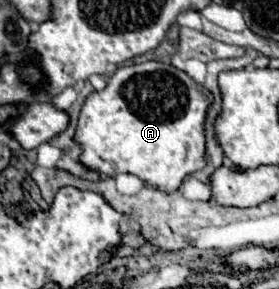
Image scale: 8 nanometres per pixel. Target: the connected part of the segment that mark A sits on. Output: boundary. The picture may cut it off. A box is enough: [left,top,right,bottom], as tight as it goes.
[75,62,213,192]

